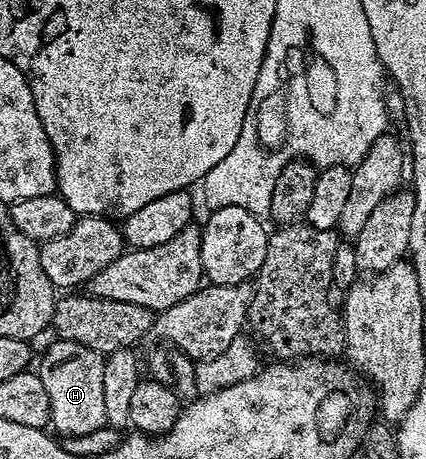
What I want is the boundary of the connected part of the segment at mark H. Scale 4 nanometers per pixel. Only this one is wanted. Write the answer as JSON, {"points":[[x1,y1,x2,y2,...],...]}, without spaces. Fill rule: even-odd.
{"points":[[53,340,41,358,39,373,43,380,43,388,49,397,49,420,52,429,57,429,61,436,74,438,87,436,87,432,95,432,100,426,106,425,106,405,103,400,103,372,105,358,83,344,75,344,64,340]]}

